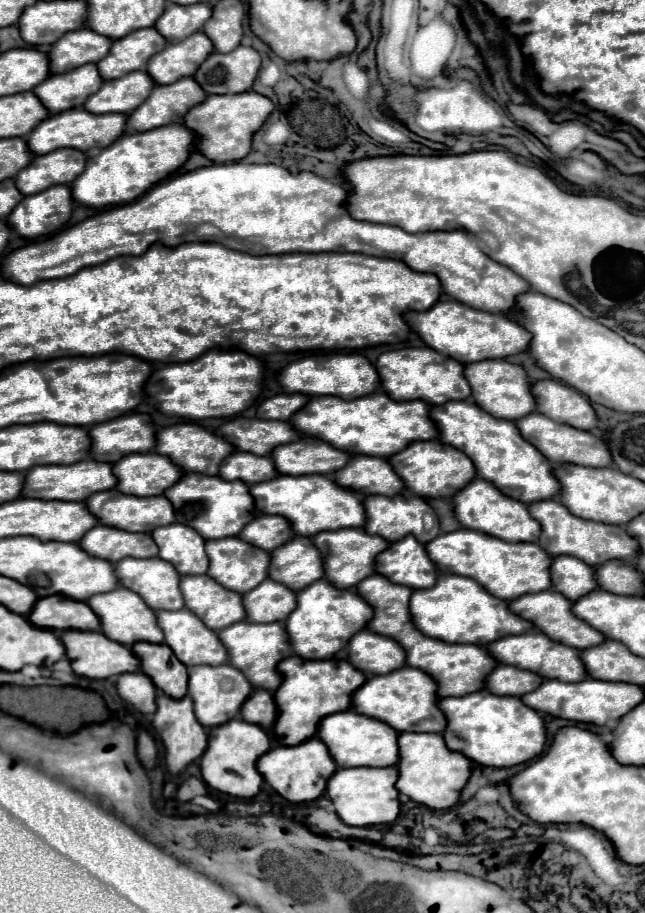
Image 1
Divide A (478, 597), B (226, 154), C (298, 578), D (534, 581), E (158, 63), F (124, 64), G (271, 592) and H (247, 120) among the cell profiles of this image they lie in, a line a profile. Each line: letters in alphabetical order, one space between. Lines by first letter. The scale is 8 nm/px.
A
B H
C
D
E
F
G

